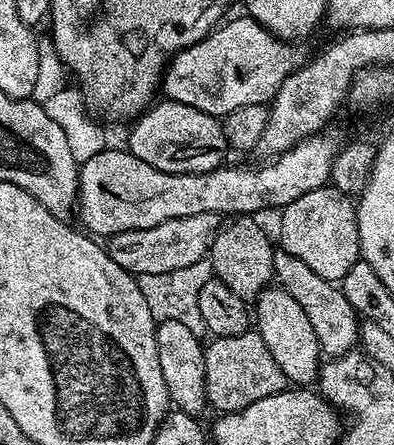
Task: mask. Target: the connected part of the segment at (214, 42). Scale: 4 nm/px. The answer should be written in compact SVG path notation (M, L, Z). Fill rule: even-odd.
M242 18L220 22L201 41L175 52L161 80L162 94L167 94L164 96L170 102L193 105L201 113L226 117L233 109L241 109L241 105L270 104L285 77L303 66L305 56L294 42L274 35L253 18Z

